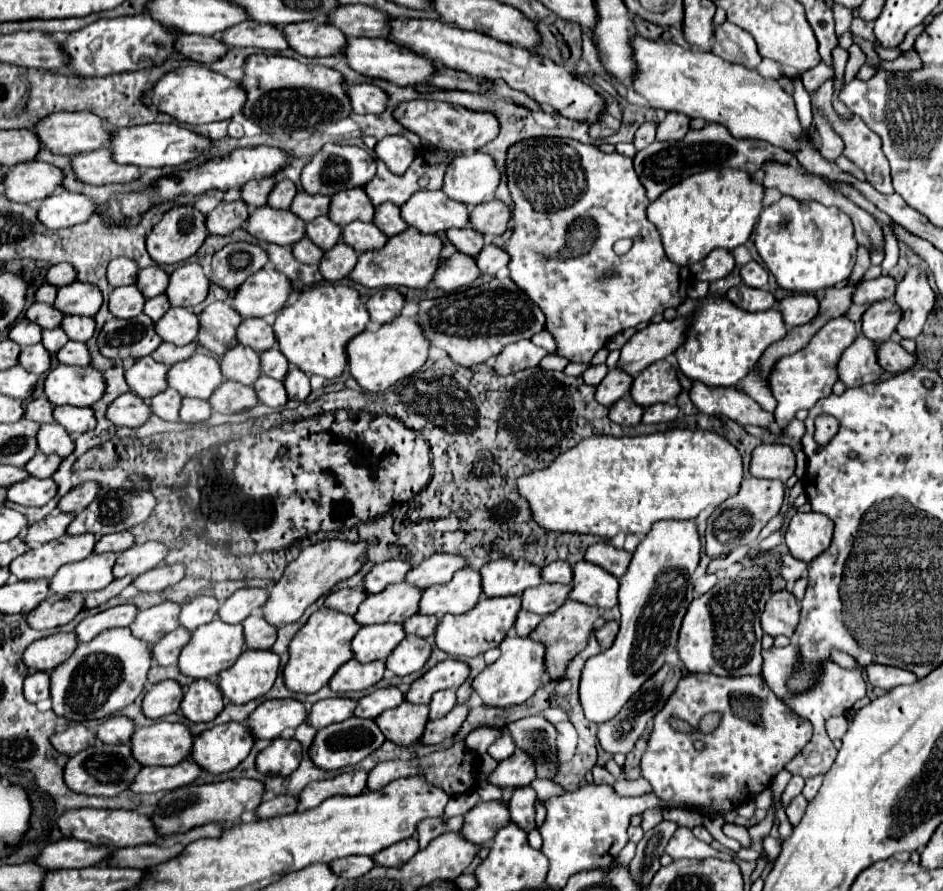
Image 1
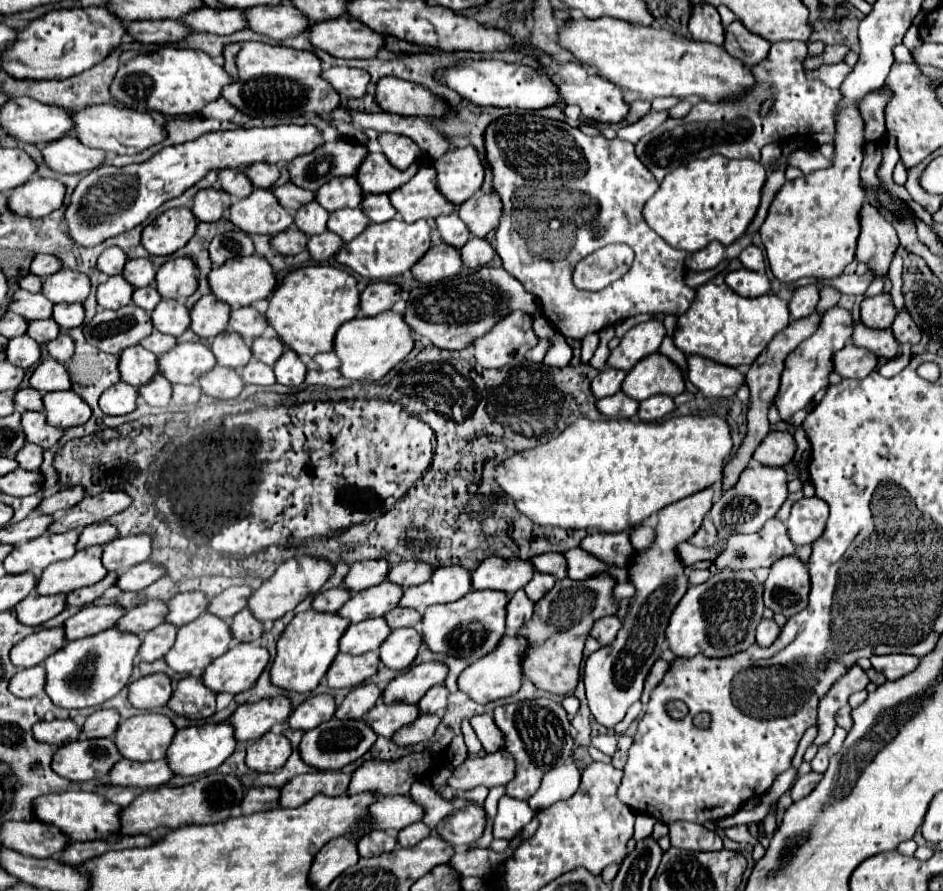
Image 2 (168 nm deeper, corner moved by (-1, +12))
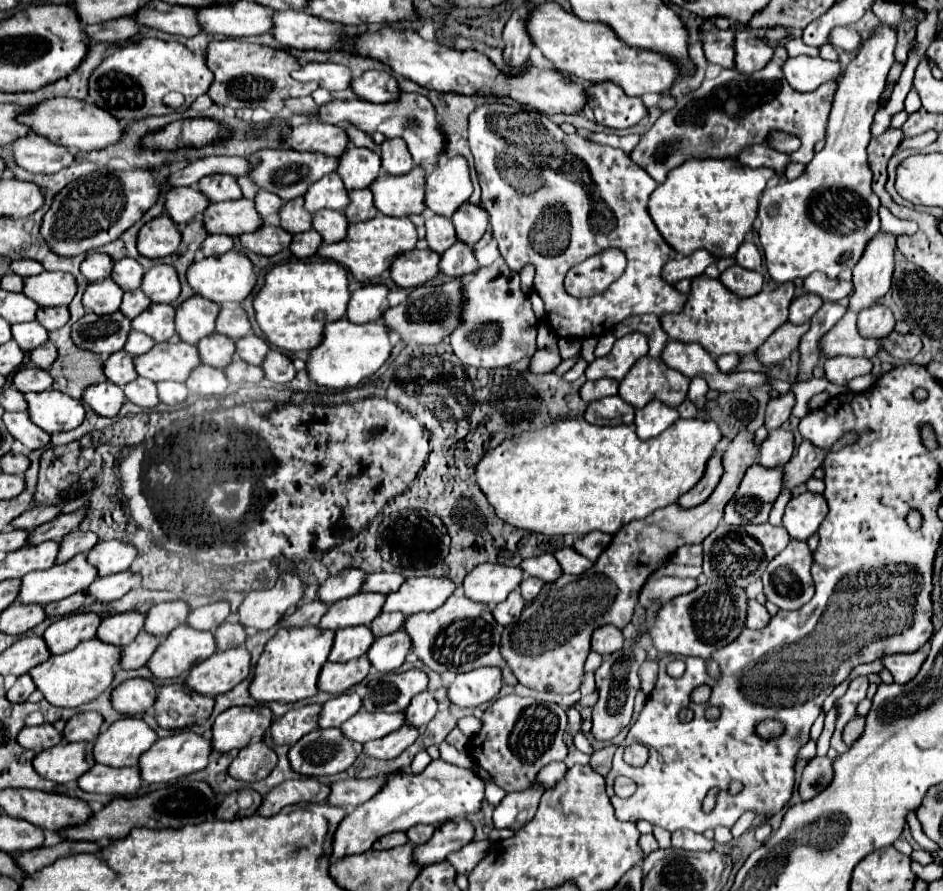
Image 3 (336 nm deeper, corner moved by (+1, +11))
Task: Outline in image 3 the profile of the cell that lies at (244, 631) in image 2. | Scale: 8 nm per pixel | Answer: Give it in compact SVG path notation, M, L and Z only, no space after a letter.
M226 621L224 625L216 629L214 637L216 637L216 645L220 651L242 647L246 643L246 627L238 621Z

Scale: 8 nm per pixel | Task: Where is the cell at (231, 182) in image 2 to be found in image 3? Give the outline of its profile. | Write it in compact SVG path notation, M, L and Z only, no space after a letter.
M208 175L198 181L198 189L210 201L230 201L242 197L240 185L232 175Z

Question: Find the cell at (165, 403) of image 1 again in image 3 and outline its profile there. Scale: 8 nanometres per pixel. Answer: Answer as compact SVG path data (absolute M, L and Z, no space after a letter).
M138 377L136 381L128 383L124 387L124 395L126 395L128 401L132 401L132 403L136 403L140 407L148 407L148 409L152 409L152 407L156 407L160 403L156 383L148 381L144 377Z

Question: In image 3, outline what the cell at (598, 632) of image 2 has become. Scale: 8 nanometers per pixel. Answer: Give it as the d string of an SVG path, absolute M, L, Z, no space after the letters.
M602 625L592 633L592 649L598 651L600 655L608 655L616 649L622 649L624 637L622 631L614 625Z

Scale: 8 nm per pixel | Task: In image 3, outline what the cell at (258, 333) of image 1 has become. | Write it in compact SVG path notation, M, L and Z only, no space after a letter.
M222 303L220 306L220 315L216 319L216 333L228 335L232 339L238 339L238 335L250 335L252 325L242 309L241 303Z

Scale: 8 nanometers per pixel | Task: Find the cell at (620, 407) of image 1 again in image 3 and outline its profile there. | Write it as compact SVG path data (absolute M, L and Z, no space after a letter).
M614 395L608 399L592 401L584 413L584 419L592 425L620 425L634 421L634 407L622 397Z

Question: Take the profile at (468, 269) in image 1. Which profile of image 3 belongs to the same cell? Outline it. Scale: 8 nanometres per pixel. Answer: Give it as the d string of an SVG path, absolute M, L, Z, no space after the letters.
M414 249L412 253L402 253L392 263L392 279L398 287L414 289L434 279L440 273L442 255L432 249Z

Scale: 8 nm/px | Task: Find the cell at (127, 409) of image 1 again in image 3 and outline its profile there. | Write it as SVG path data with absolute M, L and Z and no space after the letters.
M104 381L98 385L90 385L84 391L82 401L88 403L102 417L116 417L126 399L124 399L122 387L118 387L112 381Z

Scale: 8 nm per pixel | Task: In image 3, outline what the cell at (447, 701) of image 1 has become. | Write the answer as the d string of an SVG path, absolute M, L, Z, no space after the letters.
M422 691L410 701L406 709L406 723L414 727L424 727L430 723L436 711L438 711L438 701L434 699L434 695L430 691Z

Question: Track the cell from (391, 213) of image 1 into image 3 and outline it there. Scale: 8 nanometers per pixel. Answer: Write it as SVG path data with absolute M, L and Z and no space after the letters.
M358 189L350 191L350 205L344 211L350 223L362 223L370 221L378 215L378 209L374 207L374 195L370 189Z

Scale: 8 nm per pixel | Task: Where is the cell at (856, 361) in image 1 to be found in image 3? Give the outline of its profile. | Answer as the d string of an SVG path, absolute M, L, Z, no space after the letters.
M828 357L824 361L826 379L836 385L846 385L858 375L866 375L872 371L872 361L866 357Z

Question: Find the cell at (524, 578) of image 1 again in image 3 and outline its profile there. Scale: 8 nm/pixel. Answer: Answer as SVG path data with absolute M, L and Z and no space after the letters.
M482 563L466 575L462 591L468 599L494 607L496 603L502 603L520 585L520 581L520 567L508 567L502 563Z

